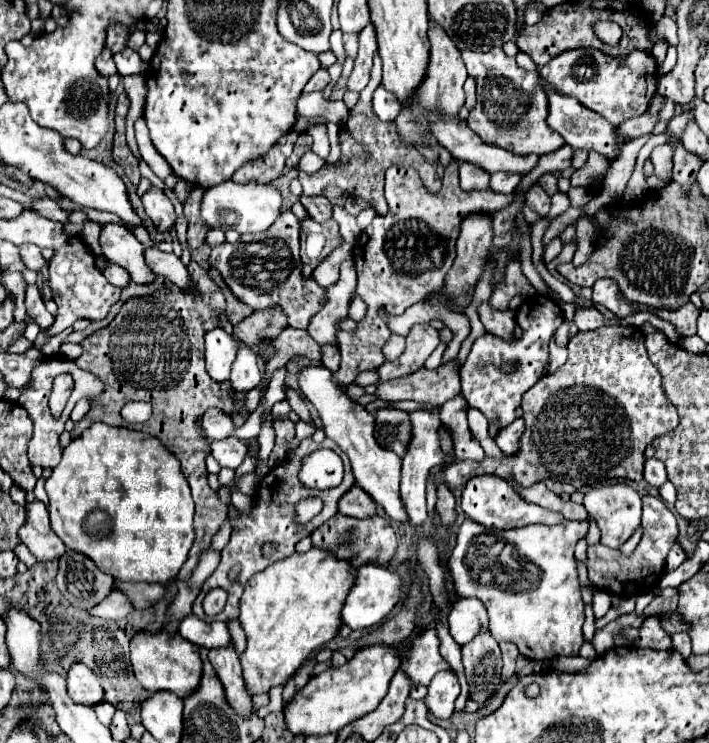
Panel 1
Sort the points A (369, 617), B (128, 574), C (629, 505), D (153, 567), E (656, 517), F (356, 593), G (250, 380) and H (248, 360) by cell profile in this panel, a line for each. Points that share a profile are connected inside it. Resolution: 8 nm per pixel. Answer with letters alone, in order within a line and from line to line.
A F
B D
C
E
G H

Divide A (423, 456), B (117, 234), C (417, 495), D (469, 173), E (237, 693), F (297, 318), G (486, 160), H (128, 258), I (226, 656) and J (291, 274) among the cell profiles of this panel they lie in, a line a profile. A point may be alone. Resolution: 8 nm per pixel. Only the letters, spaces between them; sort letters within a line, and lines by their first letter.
A C
B H
D
E I
F J
G

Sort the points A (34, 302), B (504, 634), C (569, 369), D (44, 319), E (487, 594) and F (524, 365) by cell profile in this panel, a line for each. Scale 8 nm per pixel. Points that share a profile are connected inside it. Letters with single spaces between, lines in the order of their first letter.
A D
B E
C
F

